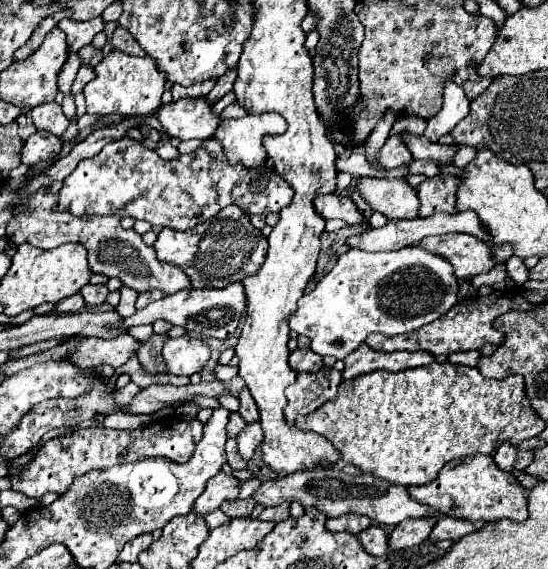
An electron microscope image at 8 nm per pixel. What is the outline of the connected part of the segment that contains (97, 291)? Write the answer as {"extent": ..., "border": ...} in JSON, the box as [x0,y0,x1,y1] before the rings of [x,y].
{"extent":[81,285,107,307],"border":[[[85,285],[83,289],[81,289],[81,295],[83,295],[83,299],[85,299],[85,303],[89,305],[89,307],[97,307],[97,305],[103,305],[105,303],[105,297],[107,297],[107,287],[105,285]]]}

